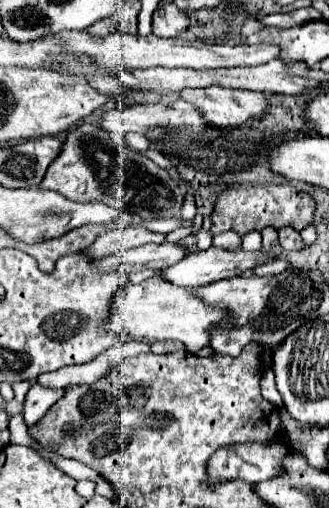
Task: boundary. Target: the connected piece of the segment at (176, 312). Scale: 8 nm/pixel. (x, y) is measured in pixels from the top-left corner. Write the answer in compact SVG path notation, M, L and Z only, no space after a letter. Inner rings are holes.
M159 272L141 284L123 284L111 298L109 318L103 322L103 330L109 334L127 334L135 340L179 340L191 354L207 346L207 330L211 324L225 318L223 310L207 306L203 300L193 296L193 288L179 288L165 282Z

